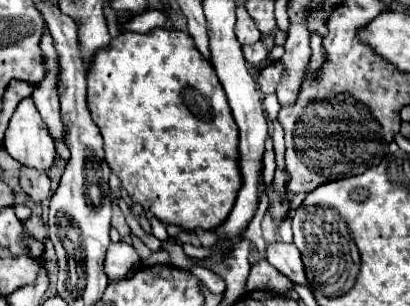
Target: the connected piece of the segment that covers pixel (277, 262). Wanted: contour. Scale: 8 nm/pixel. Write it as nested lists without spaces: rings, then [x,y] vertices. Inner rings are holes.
[[[273,242],[267,246],[267,262],[275,266],[281,274],[285,274],[291,282],[305,284],[305,272],[303,272],[303,262],[299,256],[299,250],[295,244],[285,244],[285,242]]]

